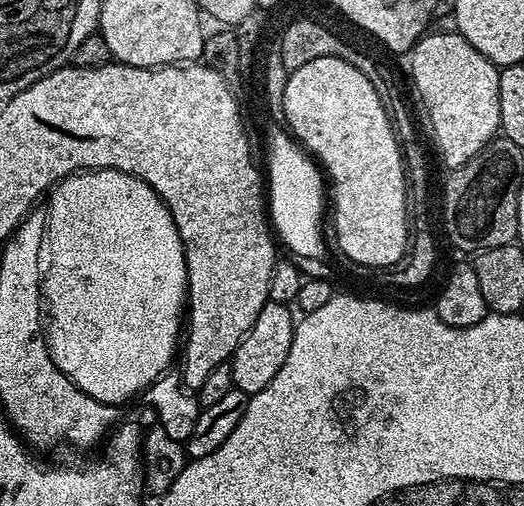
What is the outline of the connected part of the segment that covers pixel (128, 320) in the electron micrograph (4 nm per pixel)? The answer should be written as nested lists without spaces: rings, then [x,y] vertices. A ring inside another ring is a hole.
[[[87,169],[66,177],[50,190],[45,210],[44,268],[40,284],[48,318],[44,336],[50,357],[54,366],[72,379],[80,391],[92,395],[92,399],[100,399],[100,403],[121,407],[171,368],[174,344],[180,341],[188,298],[186,256],[178,228],[160,195],[139,177],[119,169],[114,169],[114,193],[110,193],[110,169]],[[106,197],[122,197],[118,201],[118,213],[114,213],[118,217],[118,241],[114,241],[114,225],[106,221]],[[118,285],[142,285],[142,301],[106,301],[106,297],[118,297]]]

